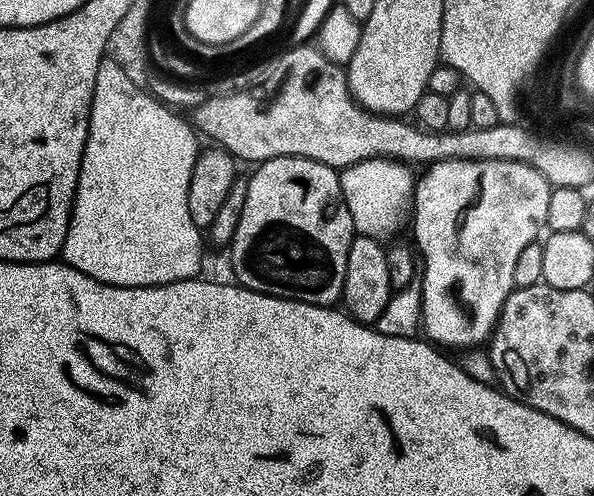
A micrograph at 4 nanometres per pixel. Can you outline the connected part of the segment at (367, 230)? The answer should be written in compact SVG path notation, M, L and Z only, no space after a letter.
M391 158L363 160L340 172L340 185L346 206L350 210L352 227L359 235L376 241L388 239L404 224L404 215L413 207L413 169L407 163Z

